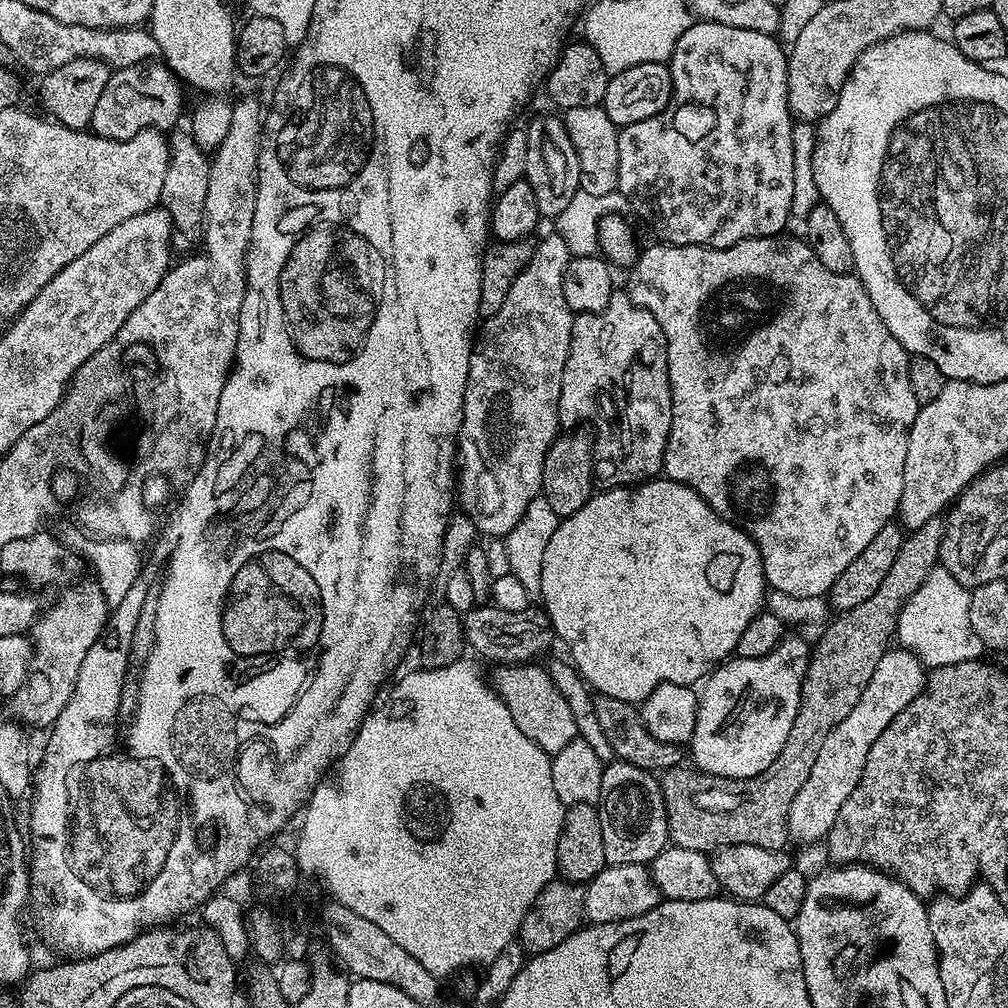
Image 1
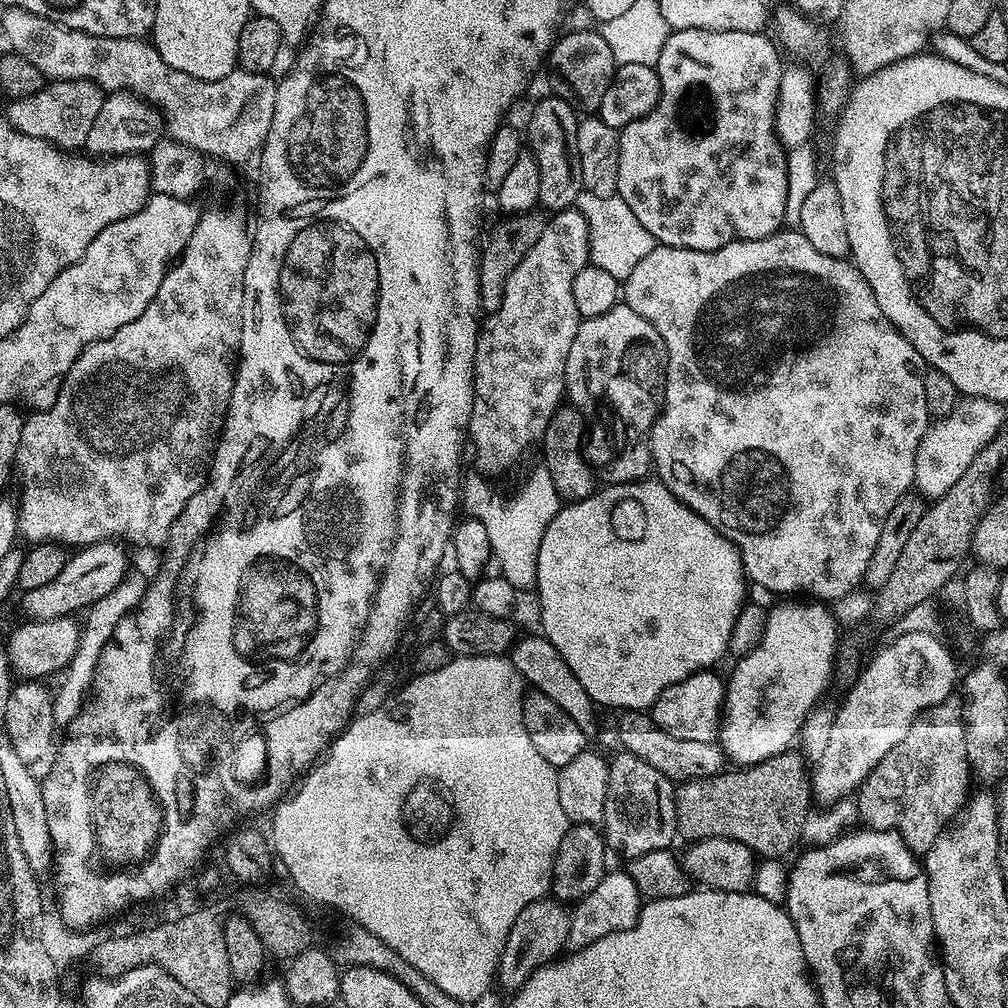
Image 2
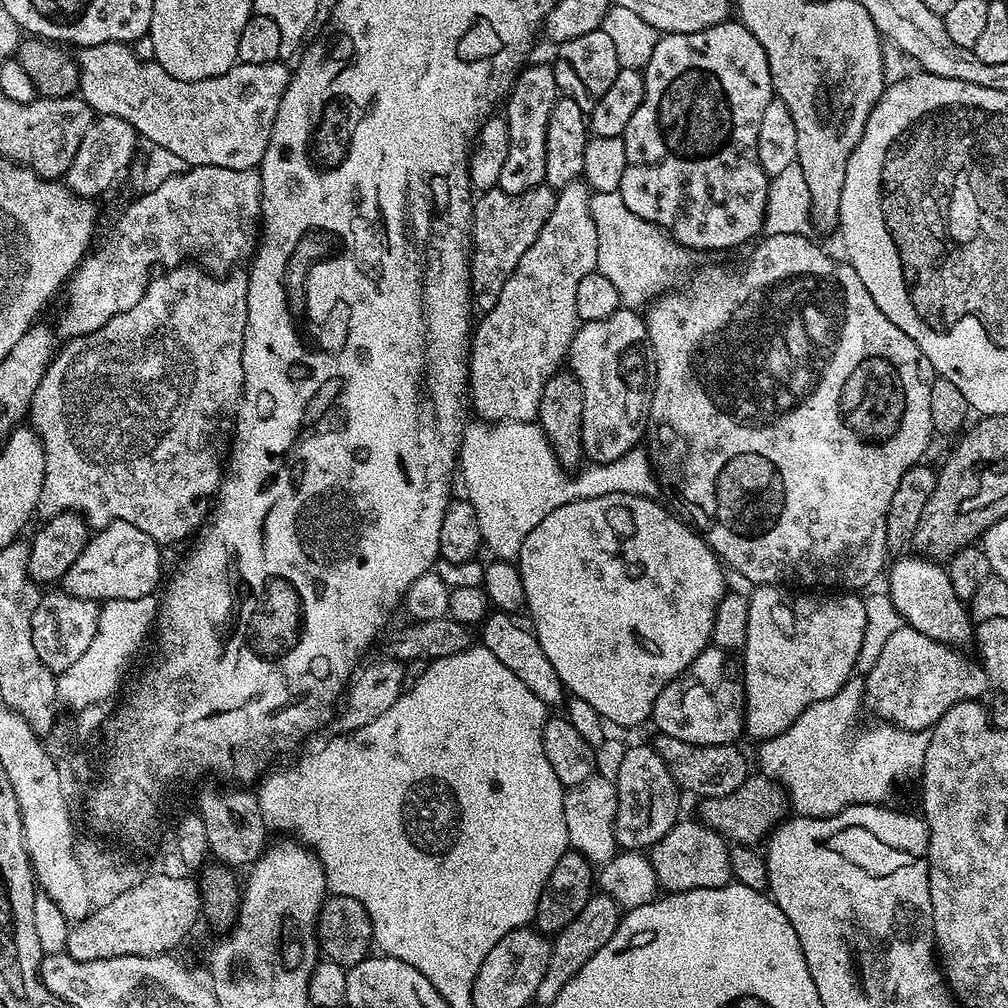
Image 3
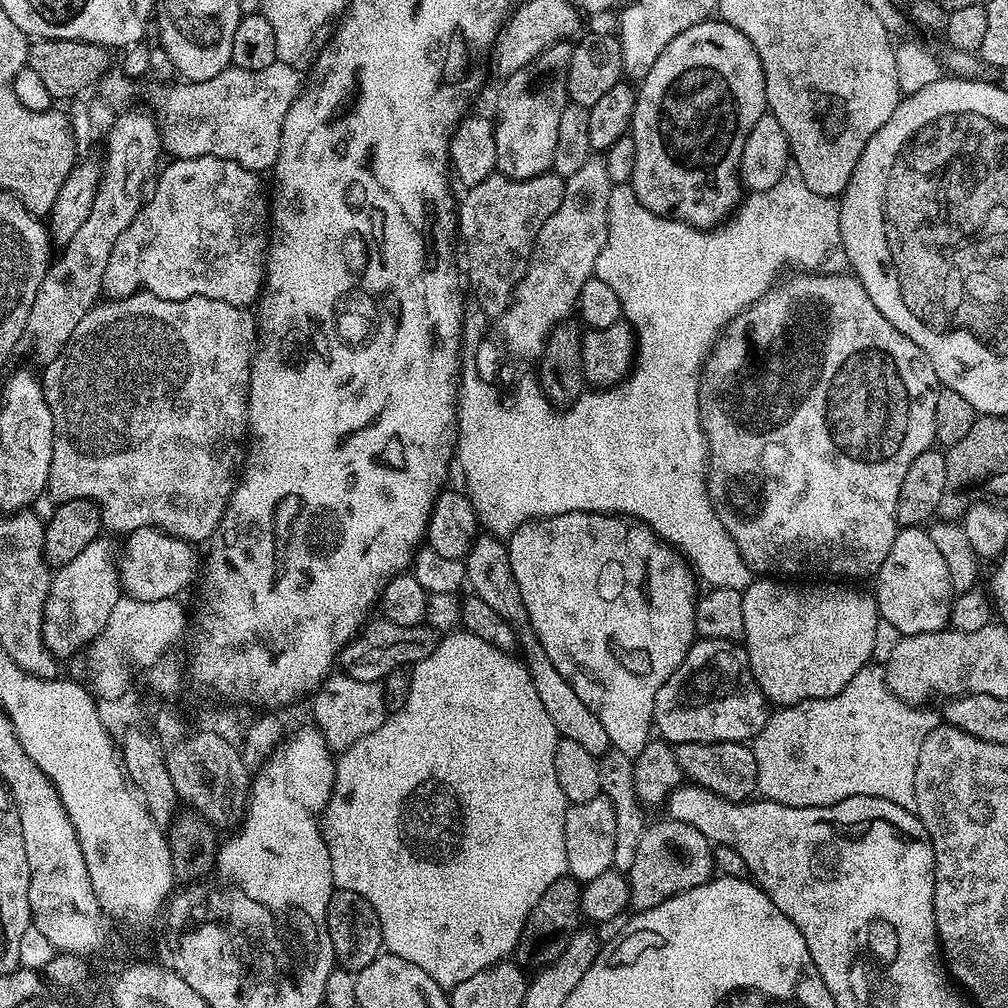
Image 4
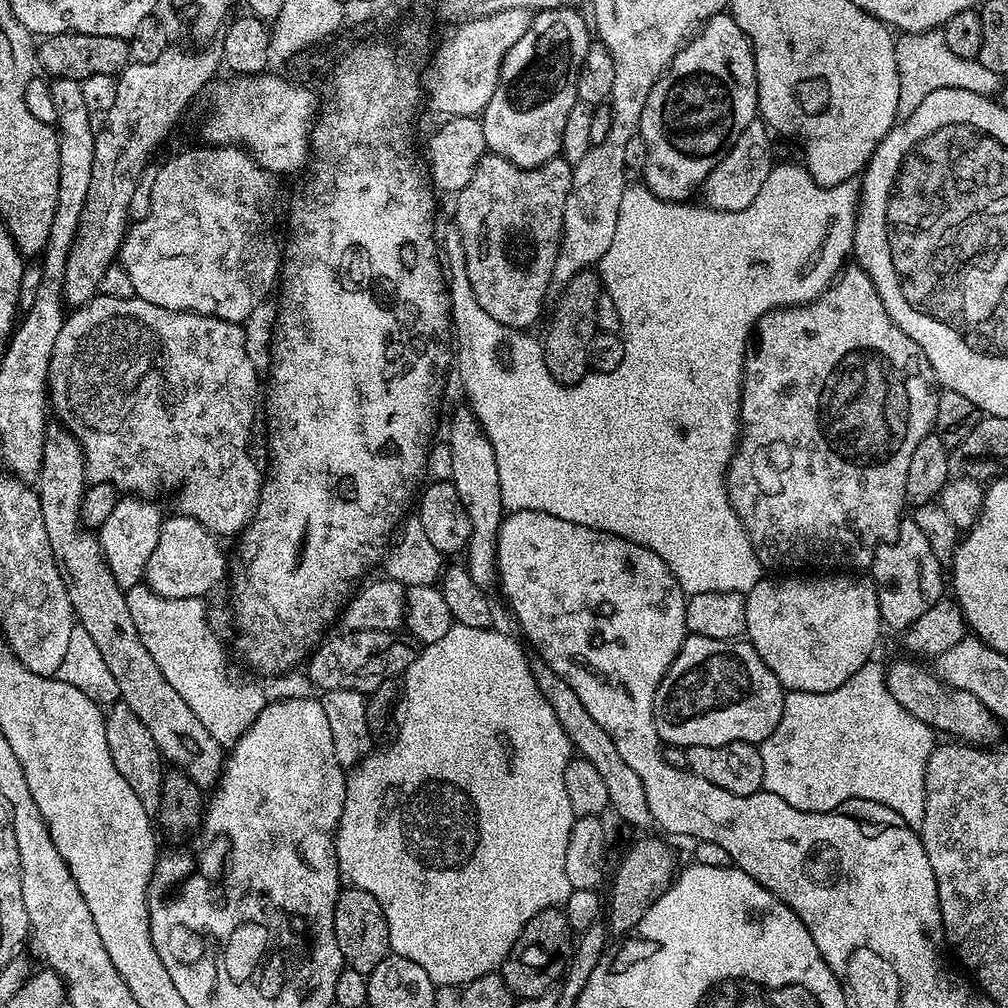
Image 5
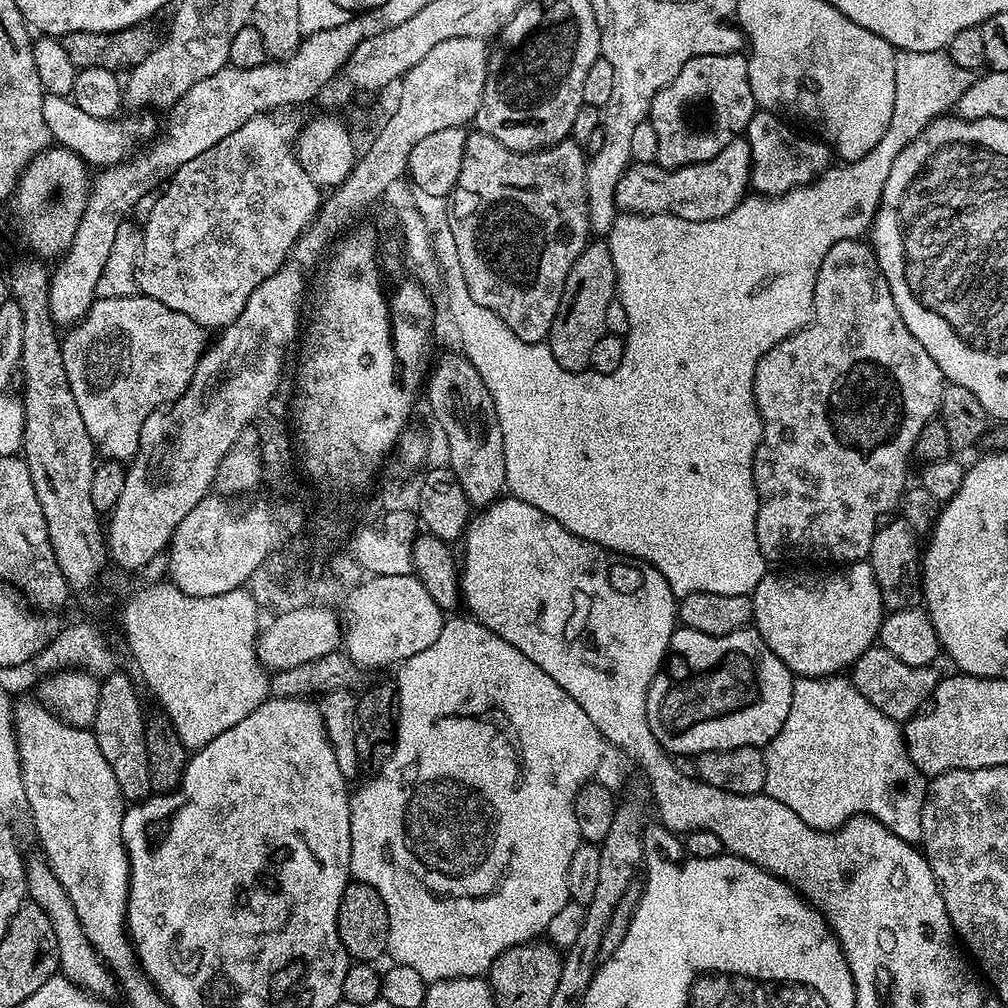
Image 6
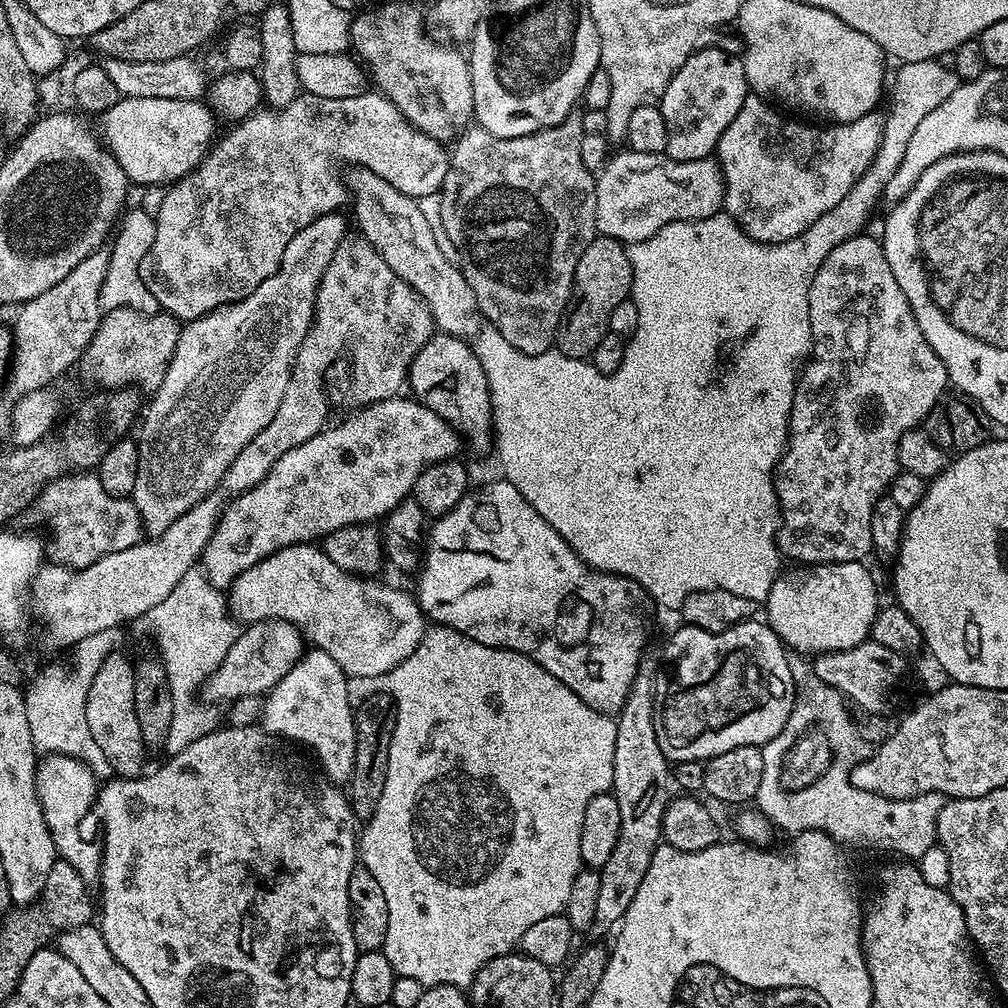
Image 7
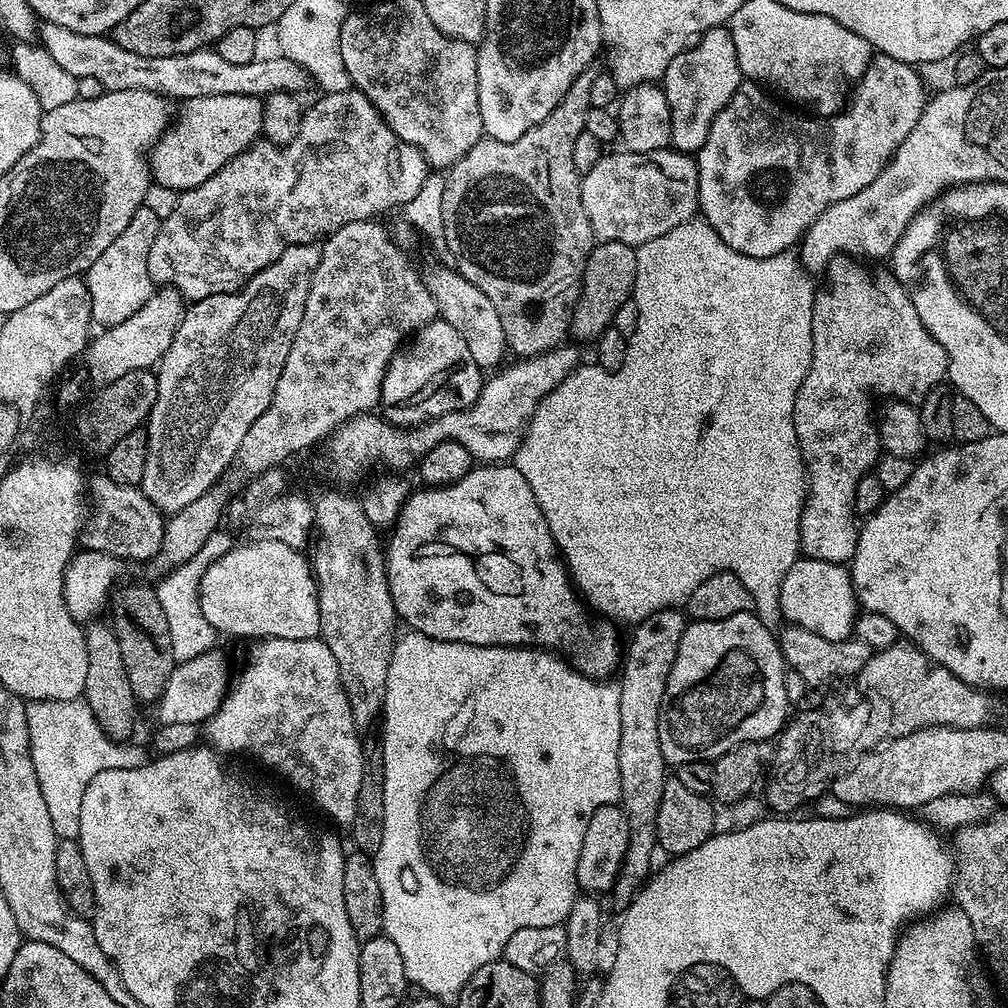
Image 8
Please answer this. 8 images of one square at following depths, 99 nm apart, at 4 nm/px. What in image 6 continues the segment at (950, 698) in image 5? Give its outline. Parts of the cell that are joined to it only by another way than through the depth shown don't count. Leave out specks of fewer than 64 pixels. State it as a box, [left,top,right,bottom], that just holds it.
[850,646,938,722]

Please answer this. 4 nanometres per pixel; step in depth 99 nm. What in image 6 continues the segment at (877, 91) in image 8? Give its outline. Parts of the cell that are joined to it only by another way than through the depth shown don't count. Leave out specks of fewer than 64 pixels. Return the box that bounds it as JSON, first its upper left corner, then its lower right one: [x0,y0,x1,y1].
[746,110,833,196]

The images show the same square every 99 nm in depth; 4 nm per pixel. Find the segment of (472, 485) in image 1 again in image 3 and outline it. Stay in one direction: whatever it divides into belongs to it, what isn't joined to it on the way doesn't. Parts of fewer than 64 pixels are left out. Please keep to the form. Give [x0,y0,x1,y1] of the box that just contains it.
[468,179,598,421]

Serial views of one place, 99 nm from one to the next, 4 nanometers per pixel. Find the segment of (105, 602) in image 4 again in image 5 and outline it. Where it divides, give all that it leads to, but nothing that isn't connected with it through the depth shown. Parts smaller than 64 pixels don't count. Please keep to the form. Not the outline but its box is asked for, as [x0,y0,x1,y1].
[98,494,166,590]

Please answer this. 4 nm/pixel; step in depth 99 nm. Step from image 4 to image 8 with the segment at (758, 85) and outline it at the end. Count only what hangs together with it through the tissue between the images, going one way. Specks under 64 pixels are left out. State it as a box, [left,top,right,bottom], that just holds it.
[662,27,742,154]

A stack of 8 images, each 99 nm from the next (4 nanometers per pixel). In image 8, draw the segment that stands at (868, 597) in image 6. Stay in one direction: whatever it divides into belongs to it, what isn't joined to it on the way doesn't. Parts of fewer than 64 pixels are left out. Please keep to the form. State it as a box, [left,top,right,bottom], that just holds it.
[778,558,858,640]

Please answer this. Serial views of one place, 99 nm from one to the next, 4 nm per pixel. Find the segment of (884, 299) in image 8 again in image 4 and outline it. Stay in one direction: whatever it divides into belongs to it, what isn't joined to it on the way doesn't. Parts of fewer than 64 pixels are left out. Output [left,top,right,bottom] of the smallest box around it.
[700,272,938,578]

